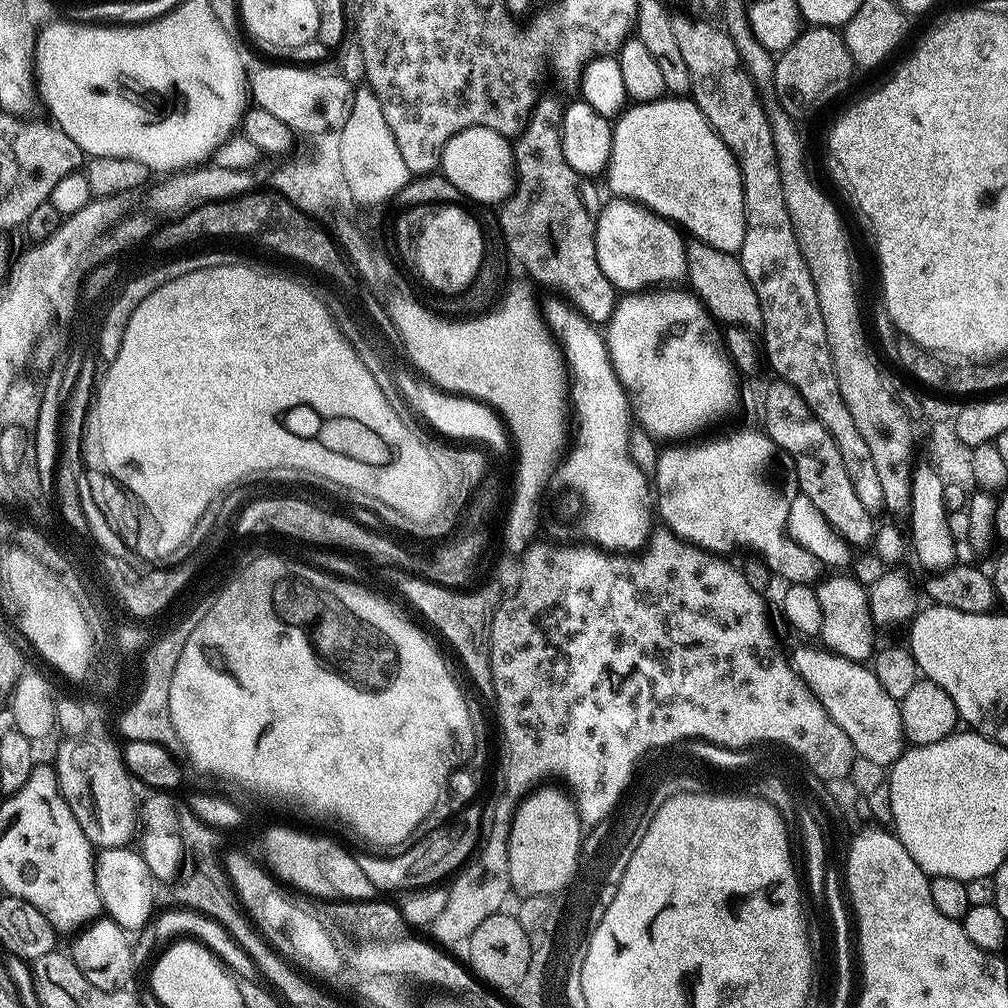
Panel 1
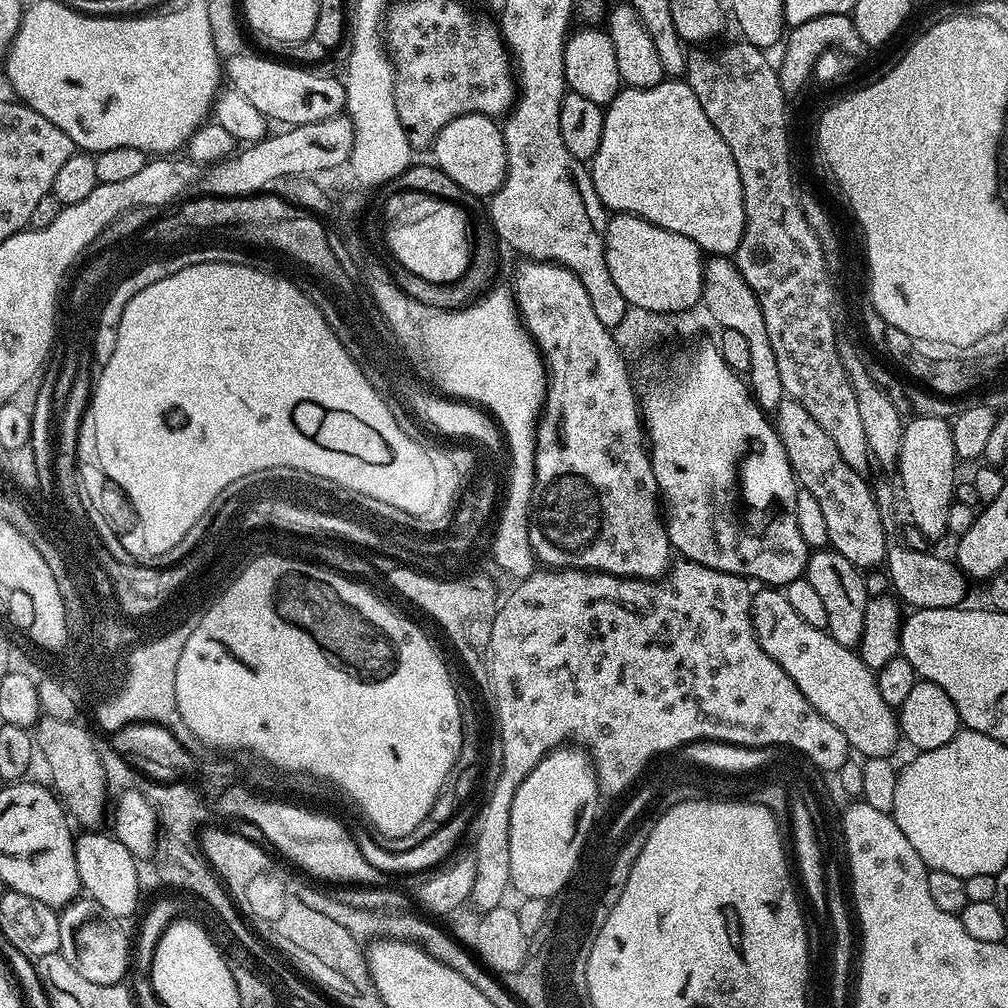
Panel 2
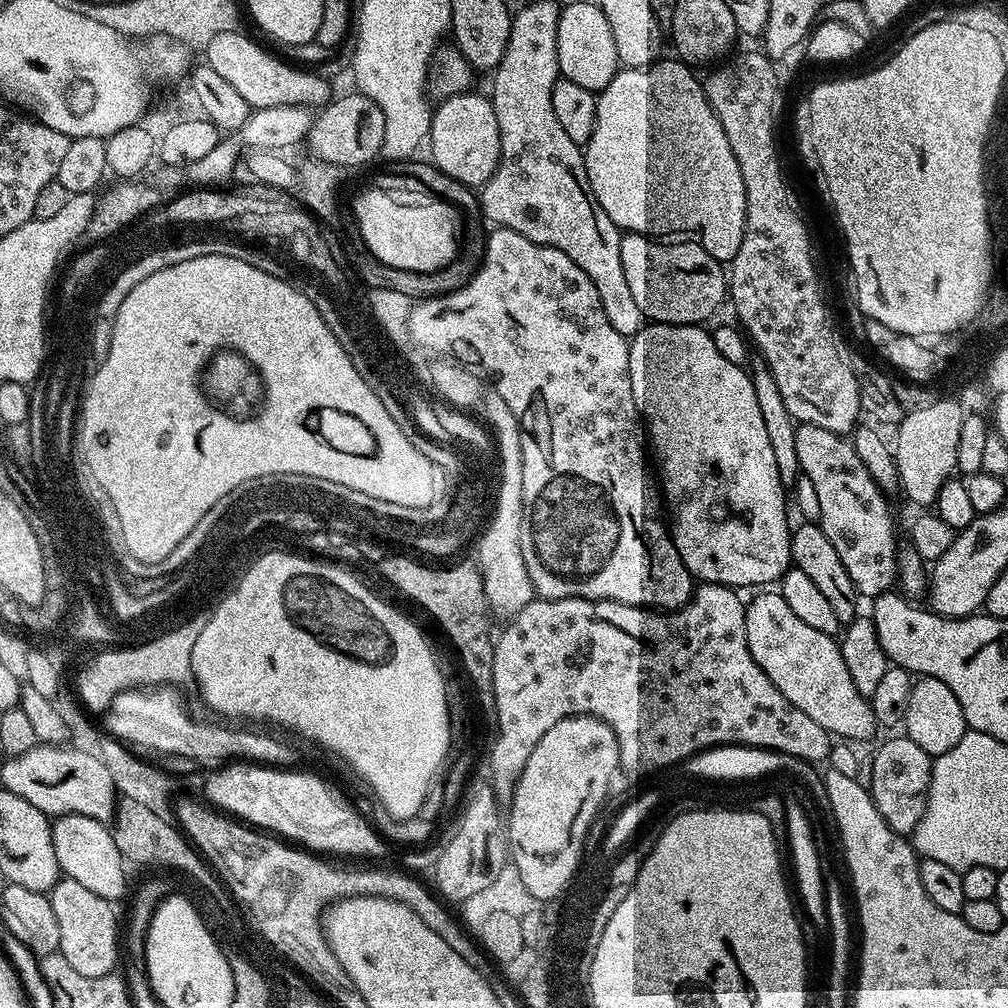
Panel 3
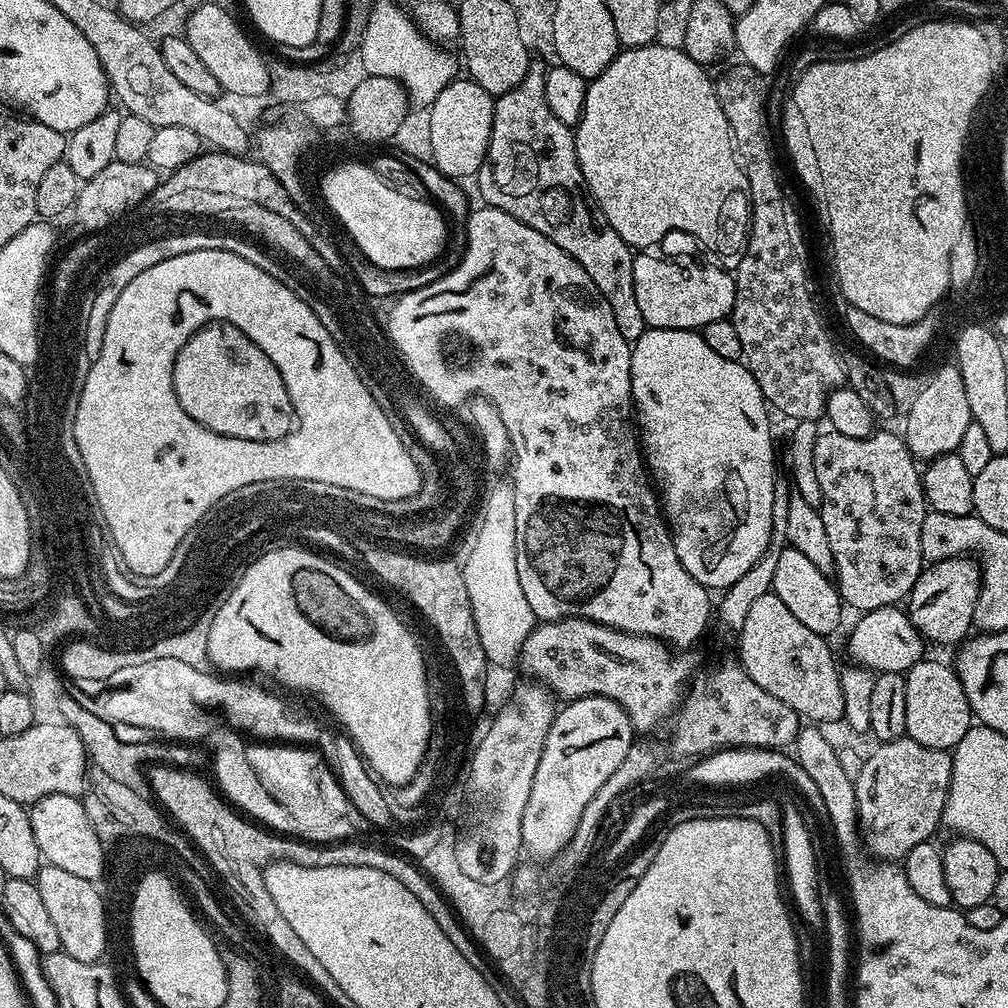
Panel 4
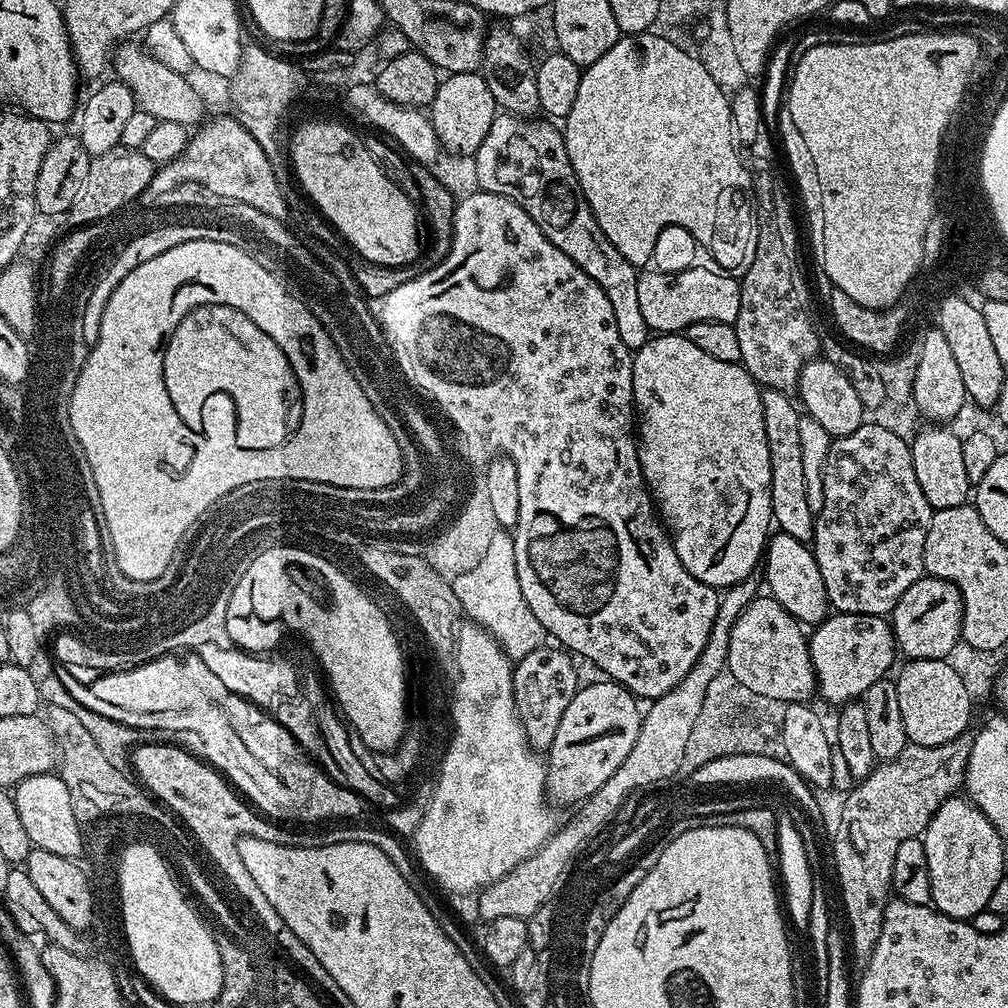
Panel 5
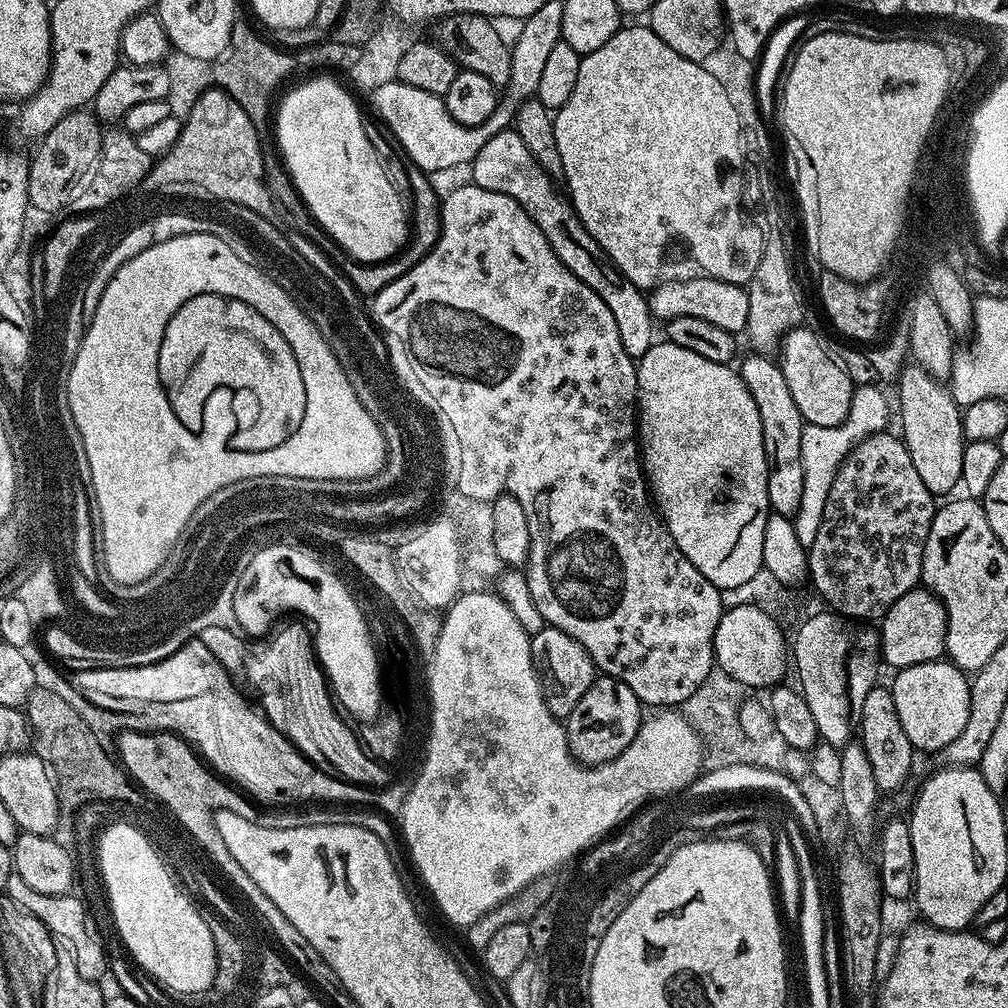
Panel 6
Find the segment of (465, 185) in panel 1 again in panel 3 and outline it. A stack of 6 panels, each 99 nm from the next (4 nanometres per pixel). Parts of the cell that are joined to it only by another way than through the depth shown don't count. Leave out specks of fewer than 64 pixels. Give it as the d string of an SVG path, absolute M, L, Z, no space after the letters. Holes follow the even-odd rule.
M469 90L449 96L439 101L432 113L431 163L440 168L450 178L476 190L483 186L494 174L500 161L500 139L498 138L498 118L494 118L494 106L487 95L479 96L476 90Z

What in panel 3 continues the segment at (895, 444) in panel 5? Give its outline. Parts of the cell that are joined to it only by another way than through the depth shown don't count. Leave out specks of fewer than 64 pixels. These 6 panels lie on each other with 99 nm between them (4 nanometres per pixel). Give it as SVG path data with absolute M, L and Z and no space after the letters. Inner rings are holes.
M800 422L795 425L793 440L799 471L810 478L818 494L818 523L826 538L830 538L830 546L838 550L838 558L842 558L842 566L846 566L846 574L850 574L850 582L854 582L857 593L861 597L875 598L889 591L898 580L896 524L888 509L889 497L872 477L869 480L844 480L844 484L840 484L836 480L836 472L826 474L826 470L820 470L822 466L816 462L822 460L816 460L816 456L810 454L810 438L814 434L813 424Z

